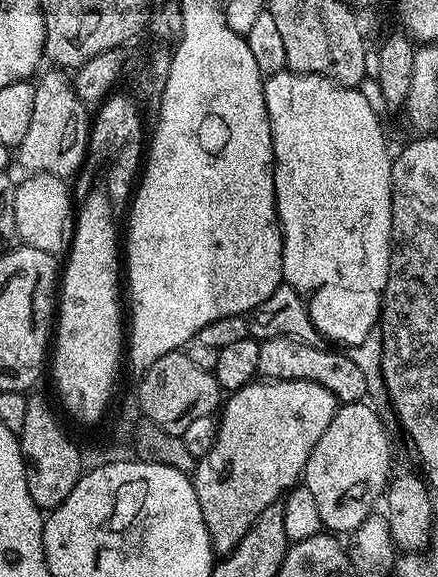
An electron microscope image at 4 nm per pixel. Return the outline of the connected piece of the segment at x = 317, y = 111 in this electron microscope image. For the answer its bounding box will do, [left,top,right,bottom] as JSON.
[263,70,392,294]

